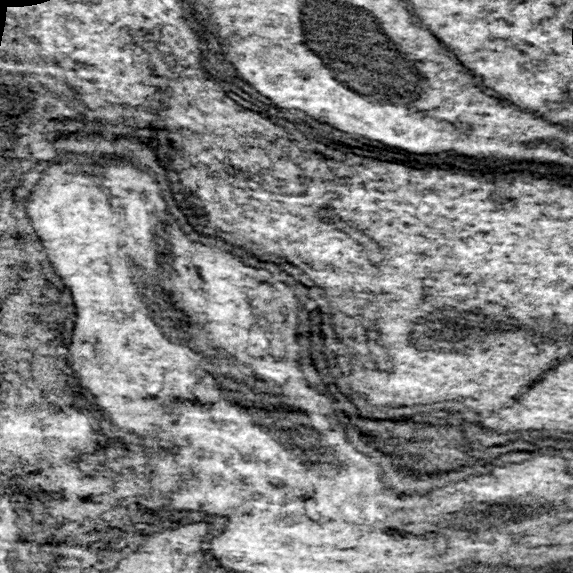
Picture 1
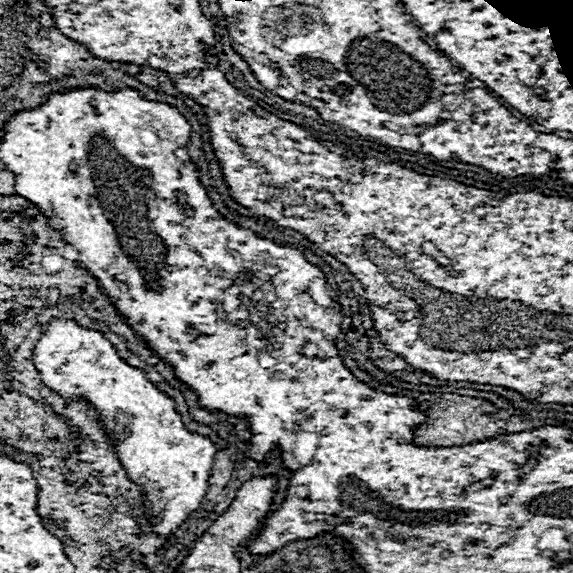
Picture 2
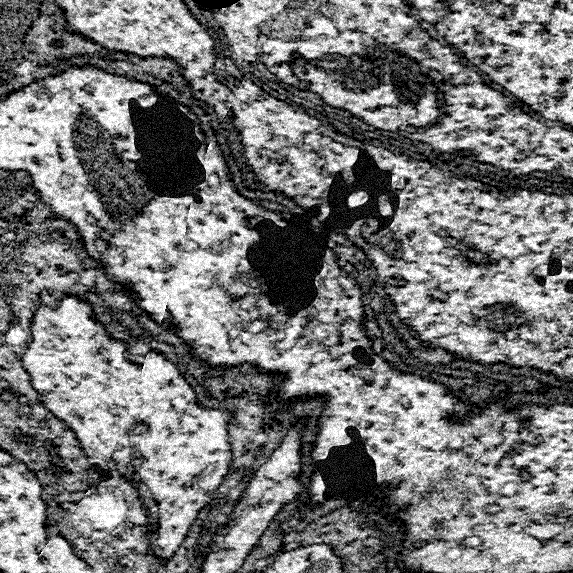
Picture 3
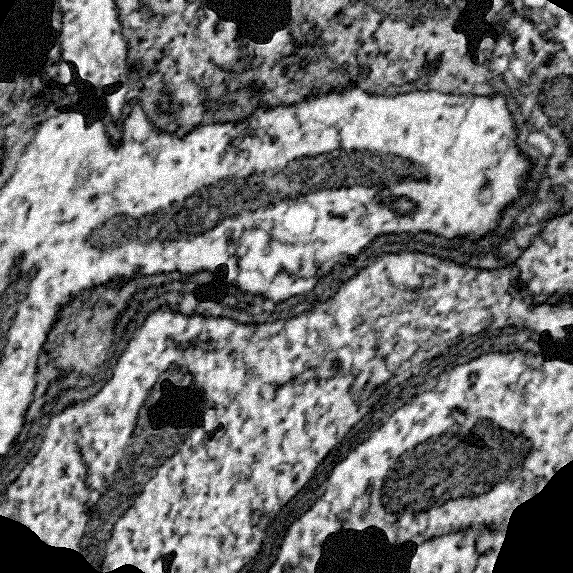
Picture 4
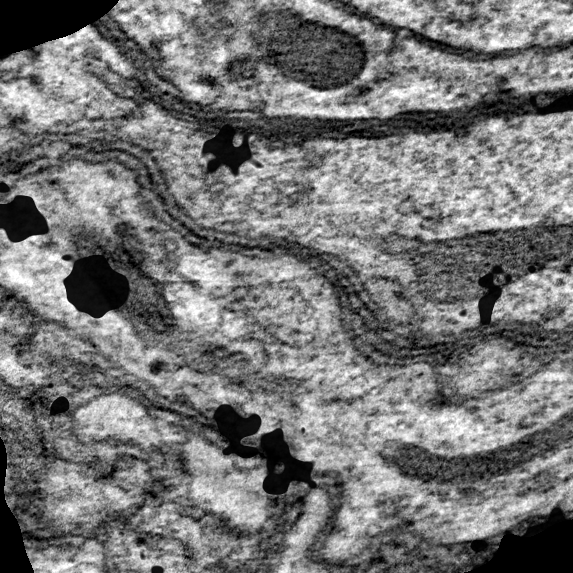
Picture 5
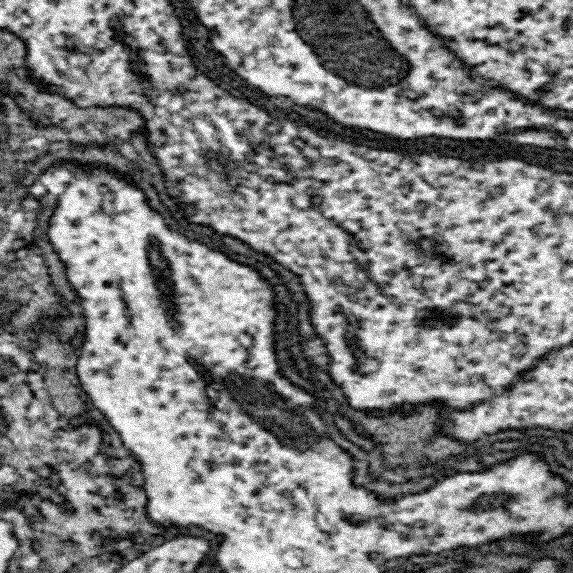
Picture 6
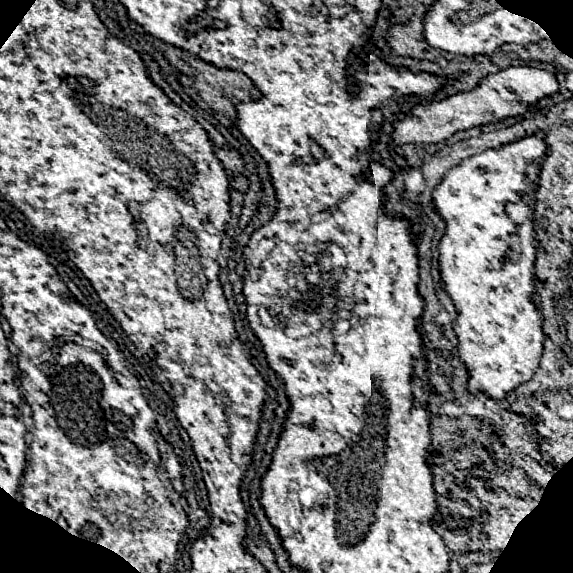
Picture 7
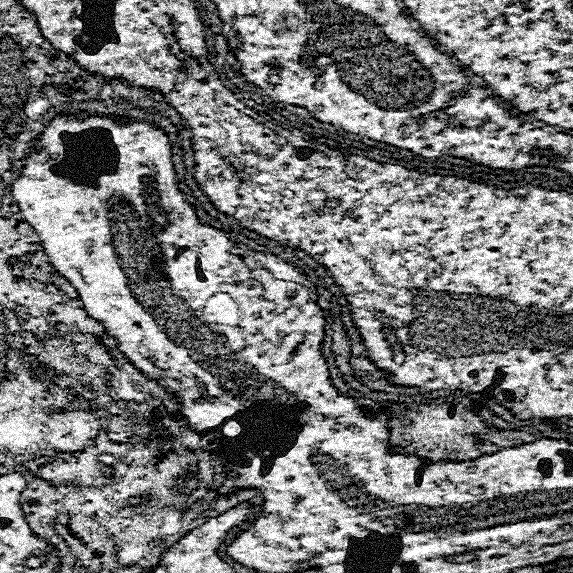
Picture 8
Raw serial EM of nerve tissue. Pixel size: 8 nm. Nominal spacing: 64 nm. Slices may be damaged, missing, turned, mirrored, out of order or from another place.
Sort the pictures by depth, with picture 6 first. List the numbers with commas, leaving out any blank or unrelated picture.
6, 1, 4, 8, 5, 2, 7, 3

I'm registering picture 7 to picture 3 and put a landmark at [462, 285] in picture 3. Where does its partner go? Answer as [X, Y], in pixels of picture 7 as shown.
[152, 190]

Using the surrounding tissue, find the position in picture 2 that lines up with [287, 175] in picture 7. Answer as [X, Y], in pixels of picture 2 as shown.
[358, 386]

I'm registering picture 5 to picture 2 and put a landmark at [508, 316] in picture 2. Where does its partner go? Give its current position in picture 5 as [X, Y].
[506, 246]

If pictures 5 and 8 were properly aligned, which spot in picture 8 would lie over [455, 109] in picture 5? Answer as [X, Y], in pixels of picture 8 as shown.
[502, 170]

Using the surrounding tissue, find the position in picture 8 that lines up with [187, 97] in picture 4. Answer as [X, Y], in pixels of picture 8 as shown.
[171, 467]

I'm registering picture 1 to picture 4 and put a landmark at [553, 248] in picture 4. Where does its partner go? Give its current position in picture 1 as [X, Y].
[121, 74]

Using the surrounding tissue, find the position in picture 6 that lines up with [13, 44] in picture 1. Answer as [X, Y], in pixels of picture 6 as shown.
[3, 32]

